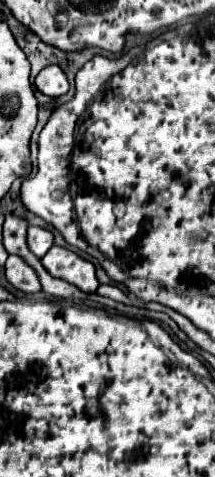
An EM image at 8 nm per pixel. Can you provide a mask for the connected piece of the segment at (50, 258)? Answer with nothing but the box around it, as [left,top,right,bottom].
[41,246,99,292]

